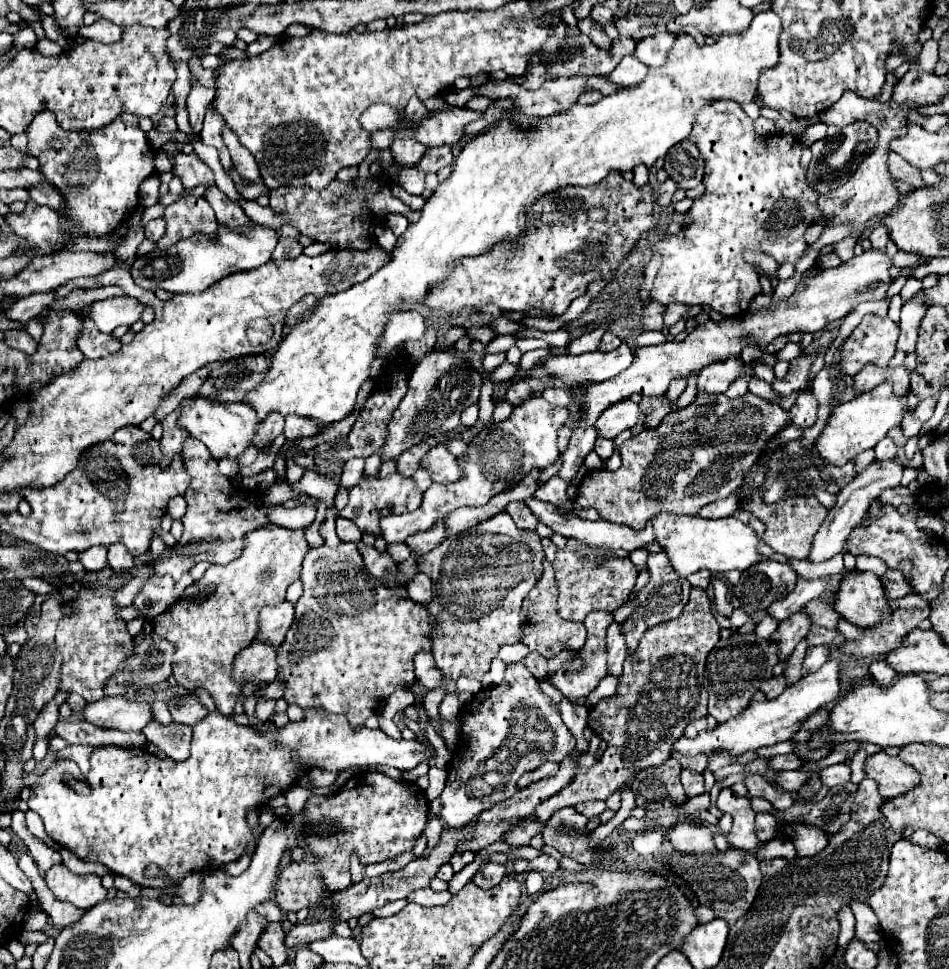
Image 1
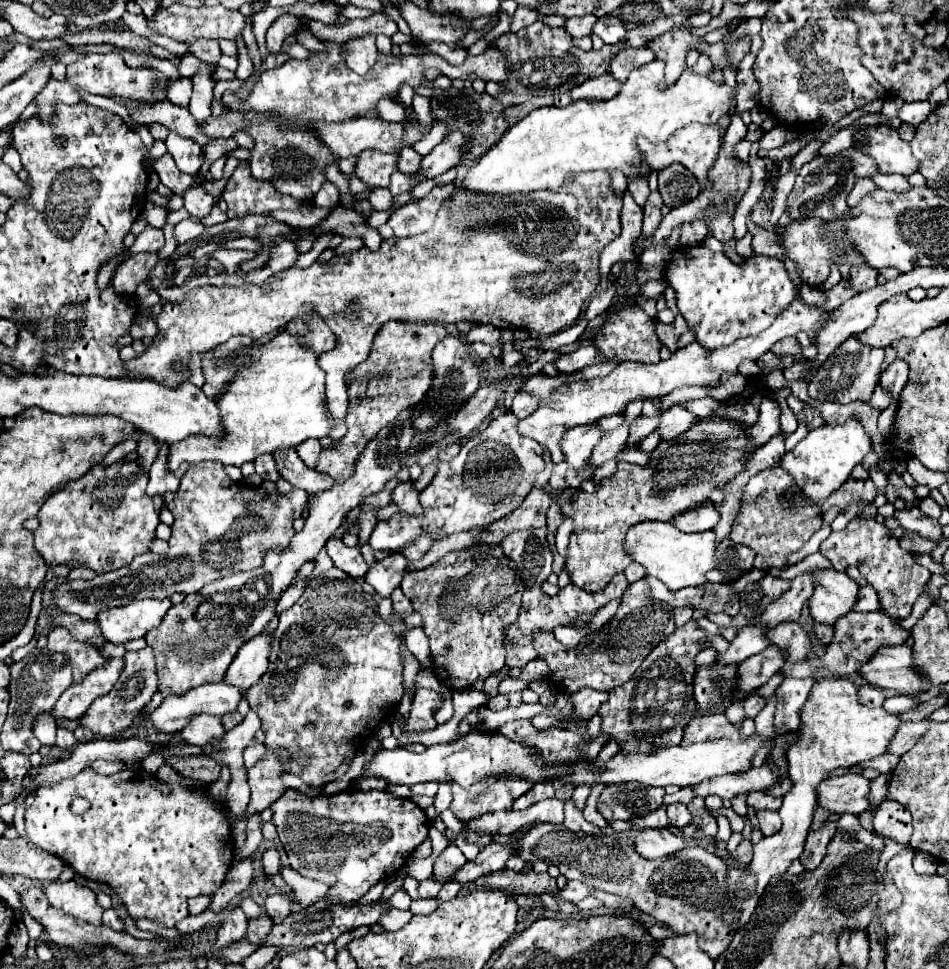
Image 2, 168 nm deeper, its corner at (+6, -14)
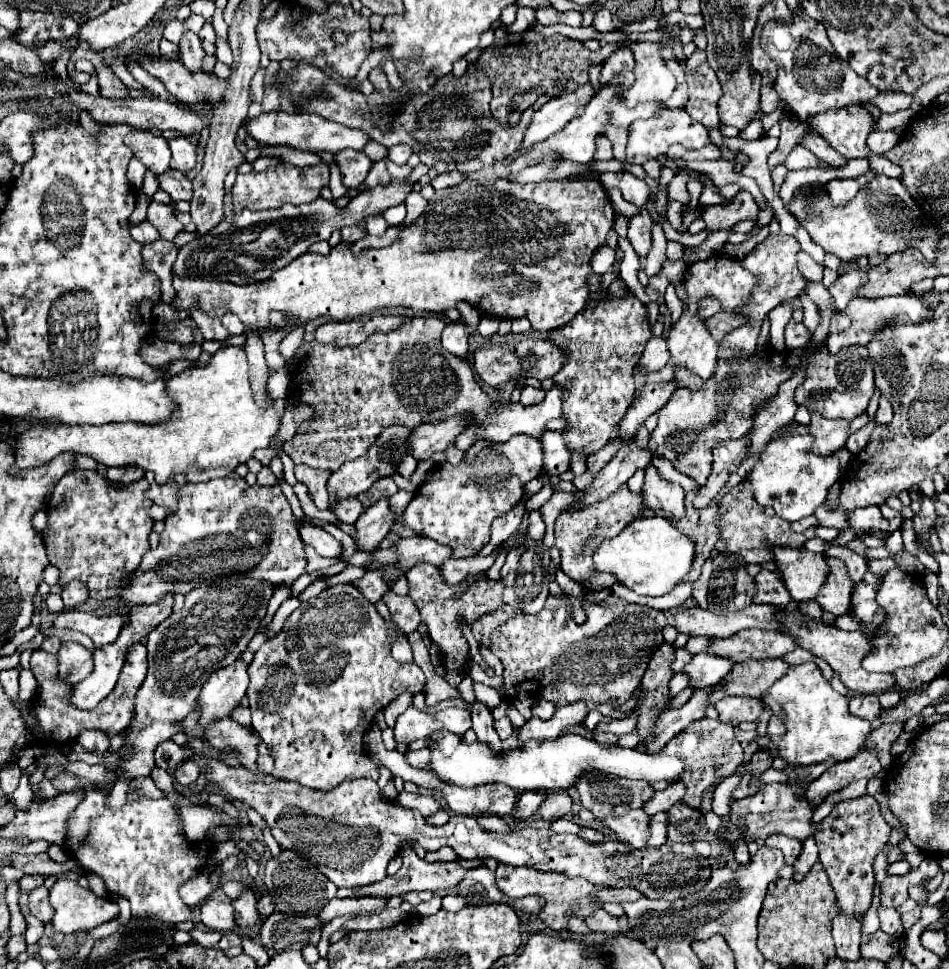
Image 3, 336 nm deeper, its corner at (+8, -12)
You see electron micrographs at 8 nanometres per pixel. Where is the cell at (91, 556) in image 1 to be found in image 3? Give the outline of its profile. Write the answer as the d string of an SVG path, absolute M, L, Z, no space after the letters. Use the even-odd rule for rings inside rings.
M69 581L65 585L65 589L61 591L61 597L63 597L65 607L69 609L69 607L75 607L75 605L87 601L89 591L87 591L87 585L83 585L81 581Z

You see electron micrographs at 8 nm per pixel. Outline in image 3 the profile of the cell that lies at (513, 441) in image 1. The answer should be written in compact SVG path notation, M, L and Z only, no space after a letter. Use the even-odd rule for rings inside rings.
M515 435L505 443L493 443L493 441L481 439L465 451L465 457L459 465L451 465L449 461L437 465L435 477L419 487L417 495L411 499L411 503L403 511L403 525L411 527L415 533L419 533L423 537L435 539L437 543L451 545L453 557L475 555L489 541L491 521L497 515L511 511L521 501L525 483L539 477L541 467L543 467L543 447L533 437Z

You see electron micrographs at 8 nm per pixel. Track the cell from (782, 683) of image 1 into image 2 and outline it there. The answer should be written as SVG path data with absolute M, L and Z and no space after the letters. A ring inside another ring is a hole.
M749 695L749 697L745 697L745 701L743 701L743 711L745 711L745 717L755 717L761 709L763 709L763 697L759 697L759 695Z

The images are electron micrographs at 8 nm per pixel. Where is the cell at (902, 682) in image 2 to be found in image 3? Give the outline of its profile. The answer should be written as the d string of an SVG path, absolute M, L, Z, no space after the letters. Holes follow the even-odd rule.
M783 611L783 621L787 621L787 625L791 625L791 633L793 637L799 637L799 645L803 649L809 649L813 655L817 657L823 657L839 675L841 675L841 681L847 689L855 691L855 693L885 693L893 687L897 687L897 681L891 673L869 673L863 669L861 661L865 655L869 655L873 651L873 645L871 645L871 639L859 631L855 633L849 633L849 631L841 631L837 627L831 627L823 621L815 621L811 617L805 617L801 613L789 613L789 611Z

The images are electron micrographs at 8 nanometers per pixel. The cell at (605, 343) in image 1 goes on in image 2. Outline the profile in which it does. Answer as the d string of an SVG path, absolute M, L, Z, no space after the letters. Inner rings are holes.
M581 345L577 351L565 355L565 357L559 357L555 361L555 367L557 371L565 371L565 373L575 373L587 365L593 365L593 363L599 363L601 359L605 359L601 353L597 353L597 349L593 345Z

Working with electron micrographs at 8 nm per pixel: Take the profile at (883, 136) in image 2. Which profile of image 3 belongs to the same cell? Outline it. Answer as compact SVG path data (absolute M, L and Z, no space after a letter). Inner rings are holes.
M851 105L851 109L831 109L831 113L813 117L809 125L847 159L871 155L867 137L873 131L875 121L861 105Z

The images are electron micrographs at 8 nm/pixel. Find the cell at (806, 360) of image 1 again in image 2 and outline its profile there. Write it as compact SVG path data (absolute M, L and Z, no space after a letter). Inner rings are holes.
M771 397L765 399L765 403L761 403L761 415L759 421L749 429L749 439L753 439L753 443L757 443L757 447L763 447L765 443L769 443L771 437L775 437L779 433L779 403Z

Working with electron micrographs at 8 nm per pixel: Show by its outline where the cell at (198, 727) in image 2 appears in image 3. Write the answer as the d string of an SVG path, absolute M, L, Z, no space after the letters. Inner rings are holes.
M231 717L215 719L203 727L205 731L205 741L209 747L223 751L223 749L239 749L243 753L243 767L251 769L251 773L259 775L257 769L257 743L259 737L251 735L247 727L239 725Z

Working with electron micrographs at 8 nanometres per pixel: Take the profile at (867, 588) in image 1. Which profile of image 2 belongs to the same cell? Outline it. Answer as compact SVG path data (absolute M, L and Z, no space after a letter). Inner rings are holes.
M819 569L813 573L813 595L809 597L809 611L815 623L835 623L847 615L855 601L859 585L835 569Z

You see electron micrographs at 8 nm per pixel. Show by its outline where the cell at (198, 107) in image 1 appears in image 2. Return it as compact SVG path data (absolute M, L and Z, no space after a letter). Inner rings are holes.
M171 131L165 145L167 145L167 151L173 155L177 167L183 173L189 173L189 175L199 173L199 169L203 165L203 157L201 157L201 145L197 141L183 139Z

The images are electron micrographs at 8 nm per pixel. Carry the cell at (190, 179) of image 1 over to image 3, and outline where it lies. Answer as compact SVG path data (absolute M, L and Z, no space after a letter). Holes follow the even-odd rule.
M135 131L131 133L131 137L127 137L127 145L131 145L135 157L155 175L163 175L171 169L171 153L163 137L155 137L147 131Z

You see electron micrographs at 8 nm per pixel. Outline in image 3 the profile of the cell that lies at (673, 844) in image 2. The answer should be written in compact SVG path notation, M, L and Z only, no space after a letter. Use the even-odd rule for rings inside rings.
M635 811L627 813L623 817L609 817L603 821L621 841L633 845L635 849L647 849L647 841L651 837L651 827L649 827L649 815L645 811Z

